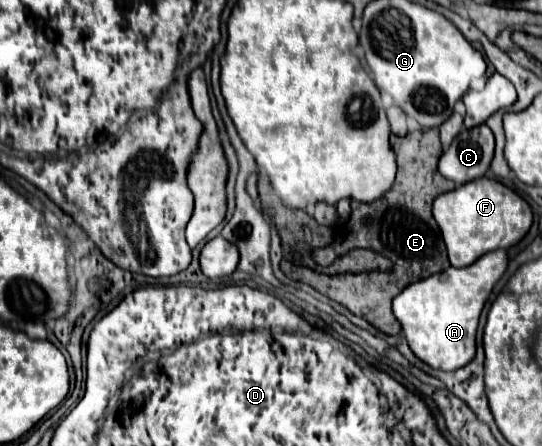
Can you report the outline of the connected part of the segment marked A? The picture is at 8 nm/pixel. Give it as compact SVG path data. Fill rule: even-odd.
M497 249L497 251L485 253L481 259L477 259L469 267L461 267L461 269L449 267L447 271L443 271L439 275L431 275L427 279L407 285L393 299L393 315L401 323L403 335L407 339L407 345L411 347L411 351L423 363L427 363L431 369L455 371L455 369L467 365L475 357L475 333L477 333L481 309L483 309L493 285L499 281L499 277L505 273L505 269L507 269L507 253L503 249Z

